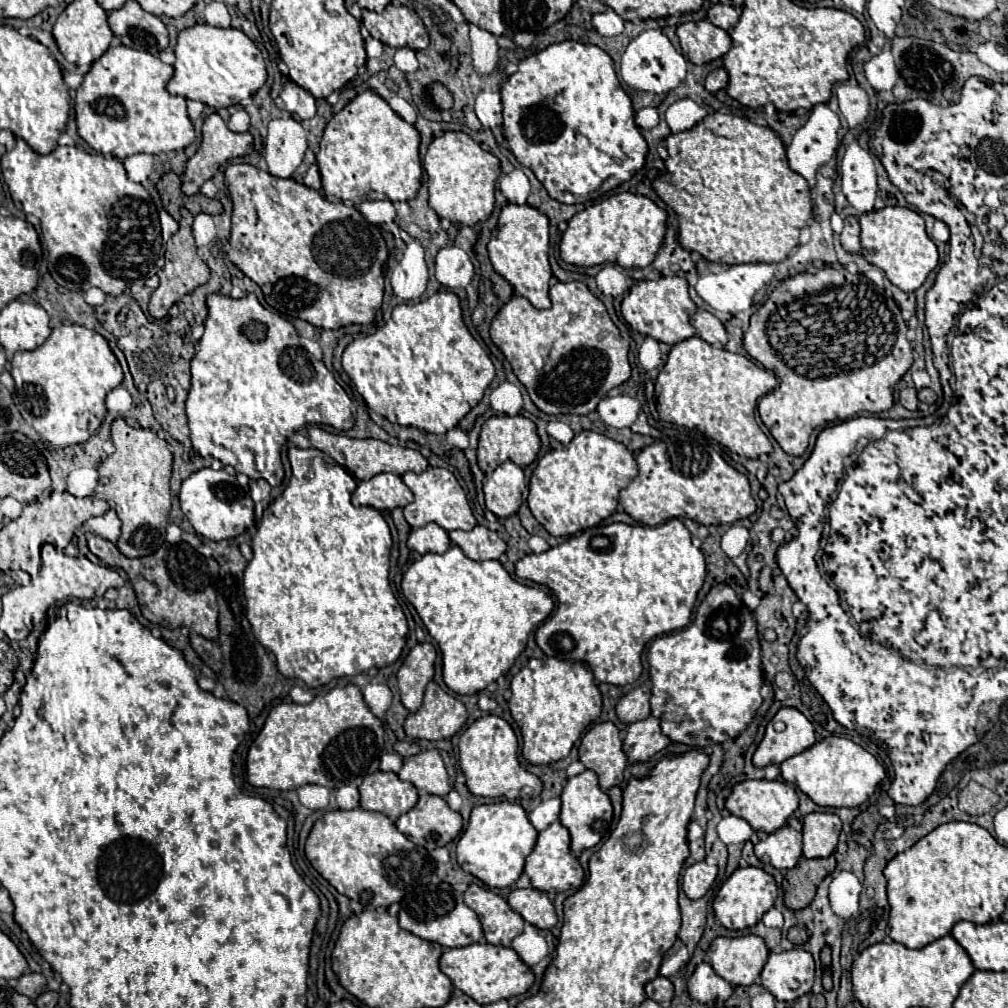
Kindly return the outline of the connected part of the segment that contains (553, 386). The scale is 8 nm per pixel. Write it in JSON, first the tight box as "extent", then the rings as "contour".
{"extent":[490,281,630,415],"contour":[[[558,281],[550,289],[552,307],[546,311],[536,309],[526,297],[514,295],[494,317],[490,327],[490,337],[494,345],[510,361],[516,377],[528,389],[532,403],[548,415],[588,415],[606,393],[630,377],[628,363],[628,341],[622,339],[618,327],[608,317],[604,303],[592,295],[582,281]]]}

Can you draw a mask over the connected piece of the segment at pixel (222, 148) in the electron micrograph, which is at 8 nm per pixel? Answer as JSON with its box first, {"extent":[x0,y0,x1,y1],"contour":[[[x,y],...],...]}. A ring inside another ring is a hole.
{"extent":[182,113,252,195],"contour":[[[212,113],[210,117],[204,119],[204,127],[202,127],[202,145],[196,151],[196,155],[188,161],[186,171],[184,171],[184,183],[182,183],[182,191],[184,195],[198,195],[200,185],[208,179],[212,179],[218,171],[218,167],[222,163],[226,163],[232,157],[242,157],[252,153],[252,135],[250,133],[234,133],[226,127],[226,123],[222,121],[222,117],[218,113]]]}

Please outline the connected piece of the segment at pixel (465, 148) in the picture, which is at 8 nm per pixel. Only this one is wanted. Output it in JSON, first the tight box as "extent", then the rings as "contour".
{"extent":[424,131,500,227],"contour":[[[446,131],[444,135],[436,137],[426,151],[424,167],[428,173],[430,207],[438,217],[470,227],[490,217],[496,203],[494,185],[500,175],[500,161],[472,141],[470,135],[462,131]]]}

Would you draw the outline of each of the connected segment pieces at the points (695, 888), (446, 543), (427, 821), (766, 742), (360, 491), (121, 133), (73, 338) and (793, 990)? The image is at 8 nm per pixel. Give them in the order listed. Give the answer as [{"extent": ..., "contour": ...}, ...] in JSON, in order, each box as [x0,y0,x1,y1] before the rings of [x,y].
[{"extent":[682,861,718,899],"contour":[[[714,861],[694,863],[684,871],[682,889],[690,899],[700,899],[712,887],[716,875],[718,875],[718,865]]]},{"extent":[408,523,452,555],"contour":[[[428,523],[424,527],[412,529],[408,537],[408,547],[422,555],[424,553],[444,553],[450,549],[450,545],[452,541],[448,537],[448,531],[436,523]]]},{"extent":[396,793,462,849],"contour":[[[422,793],[416,807],[398,817],[396,827],[412,843],[436,849],[450,843],[462,831],[462,815],[450,809],[442,797]]]},{"extent":[754,707,816,765],"contour":[[[784,707],[766,727],[764,739],[754,753],[754,765],[780,765],[816,743],[812,723],[792,707]]]},{"extent":[352,473,414,511],"contour":[[[380,473],[368,481],[358,481],[358,487],[352,495],[352,503],[368,505],[378,511],[406,507],[414,501],[412,491],[404,485],[404,481],[394,473]]]},{"extent":[76,45,194,159],"contour":[[[124,45],[110,47],[76,91],[78,135],[102,155],[126,159],[136,153],[168,153],[188,147],[194,141],[194,127],[186,113],[186,99],[170,95],[166,83],[174,75],[172,65],[162,63],[146,51]]]},{"extent":[12,325,122,447],"contour":[[[58,325],[50,337],[34,351],[18,351],[12,359],[12,377],[16,381],[14,403],[26,423],[52,447],[68,447],[88,441],[104,415],[108,391],[122,383],[122,369],[108,341],[92,329],[80,325]]]},{"extent":[760,949,814,1001],"contour":[[[804,949],[770,953],[760,983],[778,1001],[794,1001],[808,995],[814,985],[814,959]]]}]

